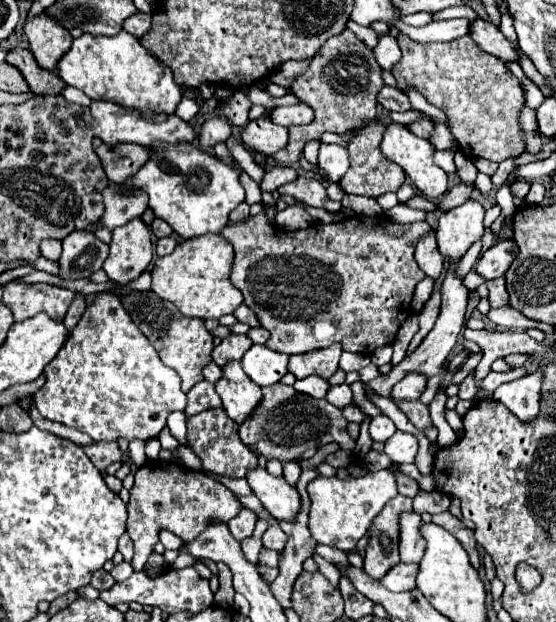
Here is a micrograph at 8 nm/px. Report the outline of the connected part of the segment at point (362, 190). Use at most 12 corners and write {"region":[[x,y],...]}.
{"region":[[385,125],[355,131],[339,187],[377,199],[405,183],[379,151]]}

